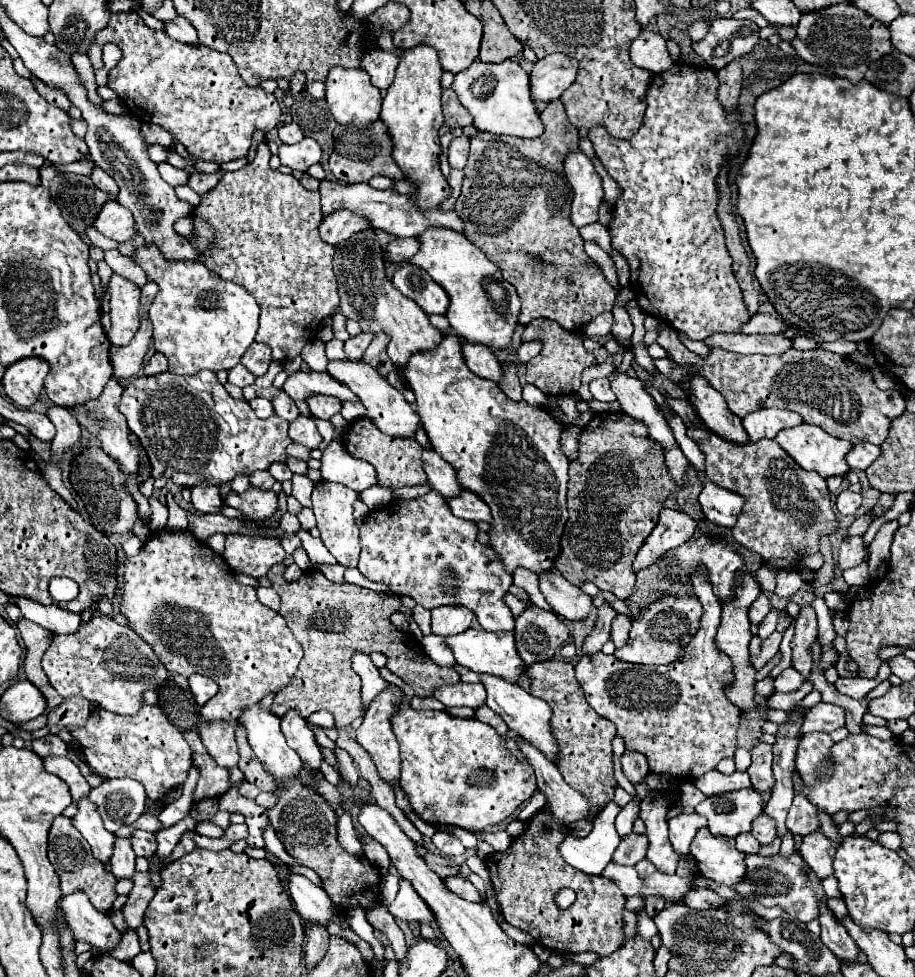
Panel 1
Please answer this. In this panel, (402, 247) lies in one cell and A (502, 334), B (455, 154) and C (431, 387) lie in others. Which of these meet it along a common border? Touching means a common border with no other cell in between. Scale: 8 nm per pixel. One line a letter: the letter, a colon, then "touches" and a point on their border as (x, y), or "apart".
A: touches (418, 249)
B: apart
C: apart

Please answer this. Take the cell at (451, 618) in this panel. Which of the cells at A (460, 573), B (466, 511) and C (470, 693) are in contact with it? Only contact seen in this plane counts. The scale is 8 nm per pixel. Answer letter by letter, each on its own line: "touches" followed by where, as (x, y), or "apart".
A: touches (456, 604)
B: apart
C: apart

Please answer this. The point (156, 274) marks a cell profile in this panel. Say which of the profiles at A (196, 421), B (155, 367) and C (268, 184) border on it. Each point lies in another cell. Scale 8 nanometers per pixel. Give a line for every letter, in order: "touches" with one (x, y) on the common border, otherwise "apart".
A: touches (205, 369)
B: touches (165, 357)
C: touches (239, 285)

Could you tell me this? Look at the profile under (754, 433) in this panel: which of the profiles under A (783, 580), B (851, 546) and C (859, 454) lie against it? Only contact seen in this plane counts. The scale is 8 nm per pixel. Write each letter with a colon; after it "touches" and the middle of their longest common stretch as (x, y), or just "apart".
A: apart
B: apart
C: apart

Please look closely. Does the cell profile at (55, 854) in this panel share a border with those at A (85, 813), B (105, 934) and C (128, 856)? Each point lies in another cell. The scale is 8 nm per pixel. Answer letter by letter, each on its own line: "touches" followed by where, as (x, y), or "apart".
A: touches (88, 844)
B: touches (88, 898)
C: touches (112, 874)

